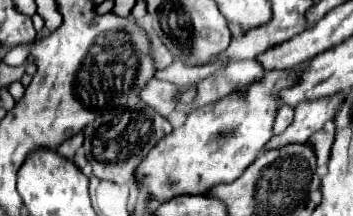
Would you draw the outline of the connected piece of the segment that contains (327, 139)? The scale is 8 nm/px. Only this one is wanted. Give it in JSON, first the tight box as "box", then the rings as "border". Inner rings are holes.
{"box":[305,129,333,167],"border":[[[319,129],[319,133],[315,133],[315,137],[309,137],[309,141],[305,143],[305,145],[315,145],[315,155],[317,155],[317,165],[319,167],[327,165],[331,143],[333,143],[333,135],[327,133],[325,129]]]}

